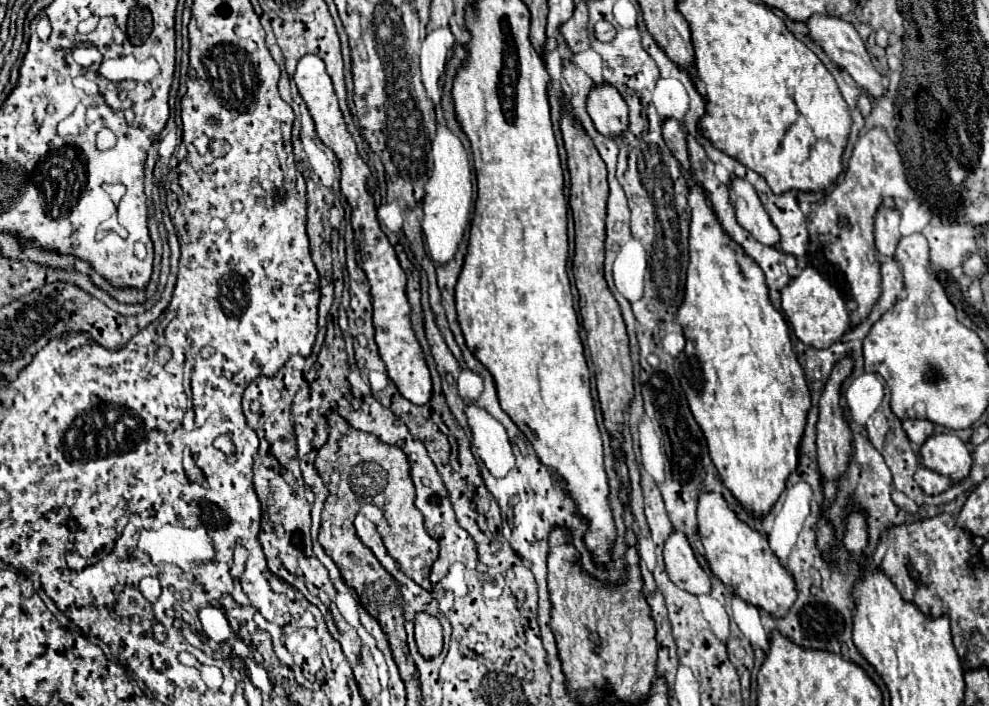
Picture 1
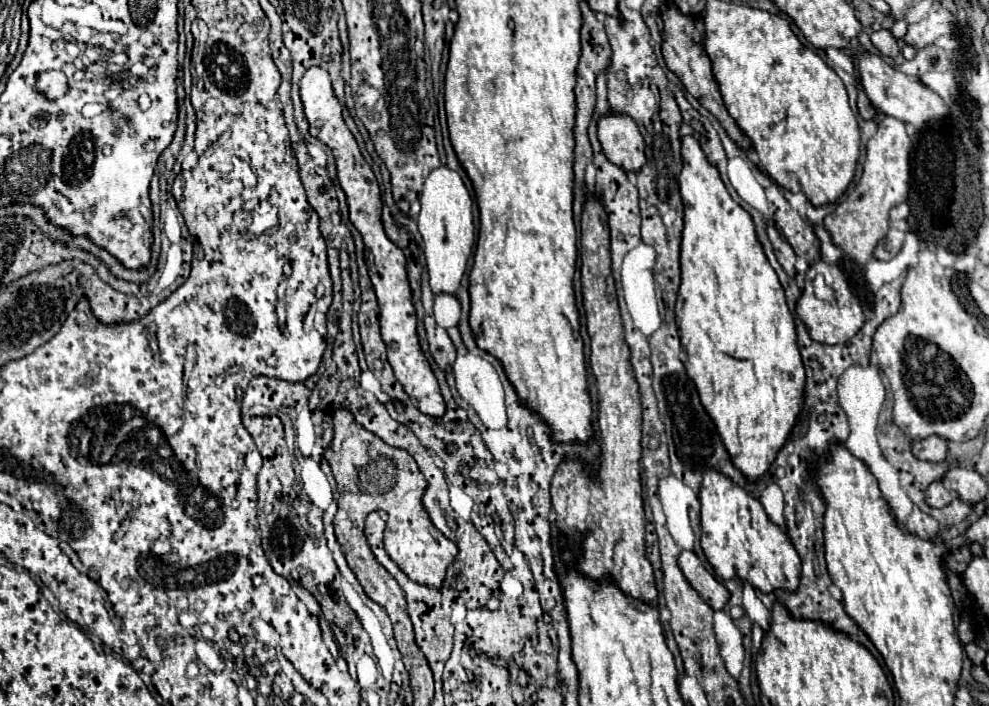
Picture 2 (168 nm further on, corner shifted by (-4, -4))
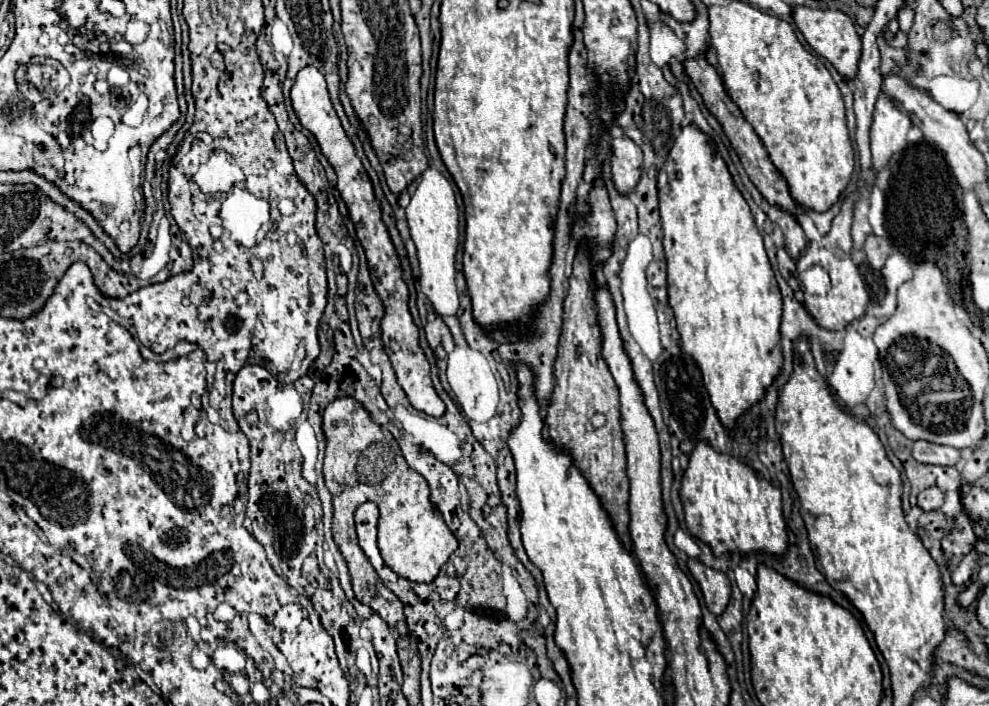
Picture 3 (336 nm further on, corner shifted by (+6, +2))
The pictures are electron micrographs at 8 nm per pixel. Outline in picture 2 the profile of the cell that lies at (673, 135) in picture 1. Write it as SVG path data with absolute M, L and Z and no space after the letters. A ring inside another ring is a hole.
M693 135L681 143L683 169L679 175L683 199L681 235L681 287L677 291L677 319L681 343L687 349L687 375L695 381L699 397L733 459L747 479L759 479L771 467L777 451L785 445L791 427L803 407L805 369L797 347L793 315L775 269L769 265L763 245L757 241L751 215L731 199L719 169L707 161Z

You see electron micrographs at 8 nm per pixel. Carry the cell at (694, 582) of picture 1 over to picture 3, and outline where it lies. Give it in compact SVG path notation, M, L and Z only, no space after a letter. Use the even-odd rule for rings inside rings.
M689 559L687 569L691 571L693 579L699 583L707 609L719 617L727 607L729 595L731 595L731 585L727 575L703 565L699 559Z

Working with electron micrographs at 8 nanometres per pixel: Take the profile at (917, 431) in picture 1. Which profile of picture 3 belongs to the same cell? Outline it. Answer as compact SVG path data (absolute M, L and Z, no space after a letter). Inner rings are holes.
M915 441L913 457L915 461L925 463L925 465L955 465L959 459L959 449L929 443L929 441Z

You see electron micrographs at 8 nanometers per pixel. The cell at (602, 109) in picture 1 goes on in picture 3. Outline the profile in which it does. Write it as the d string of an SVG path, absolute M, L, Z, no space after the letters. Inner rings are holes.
M611 137L609 147L611 147L609 165L611 165L613 183L619 193L627 195L637 185L637 181L641 177L643 153L629 137L623 137L623 139Z

